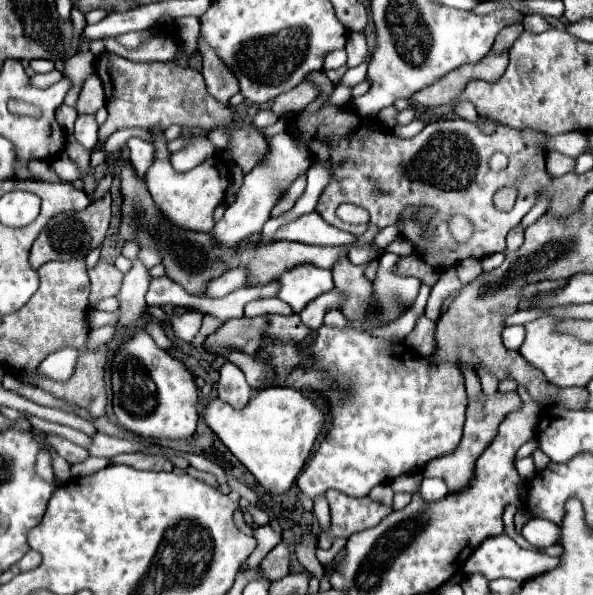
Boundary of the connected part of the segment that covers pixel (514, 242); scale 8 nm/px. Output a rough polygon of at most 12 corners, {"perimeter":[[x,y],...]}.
{"perimeter":[[511,230],[503,254],[515,252],[523,244],[523,232]]}

